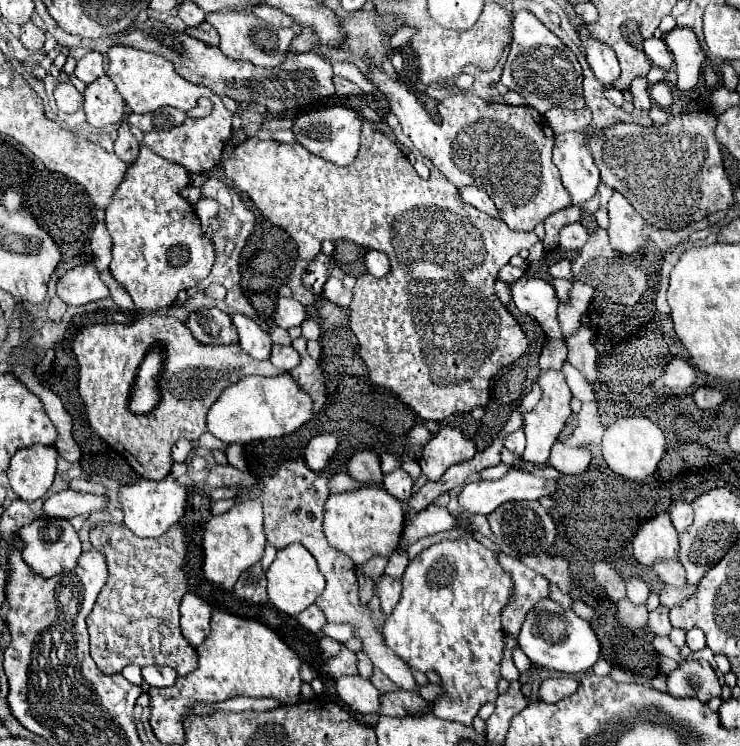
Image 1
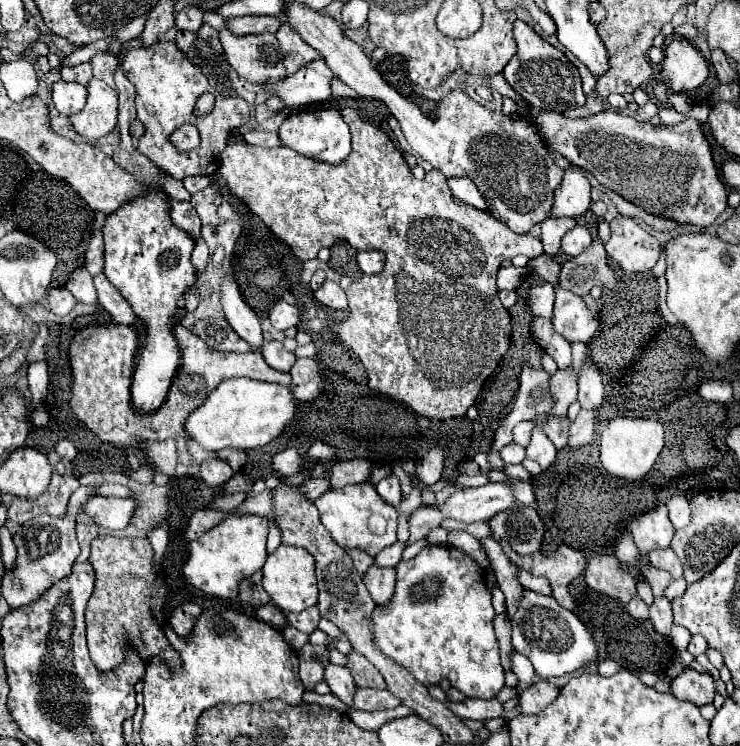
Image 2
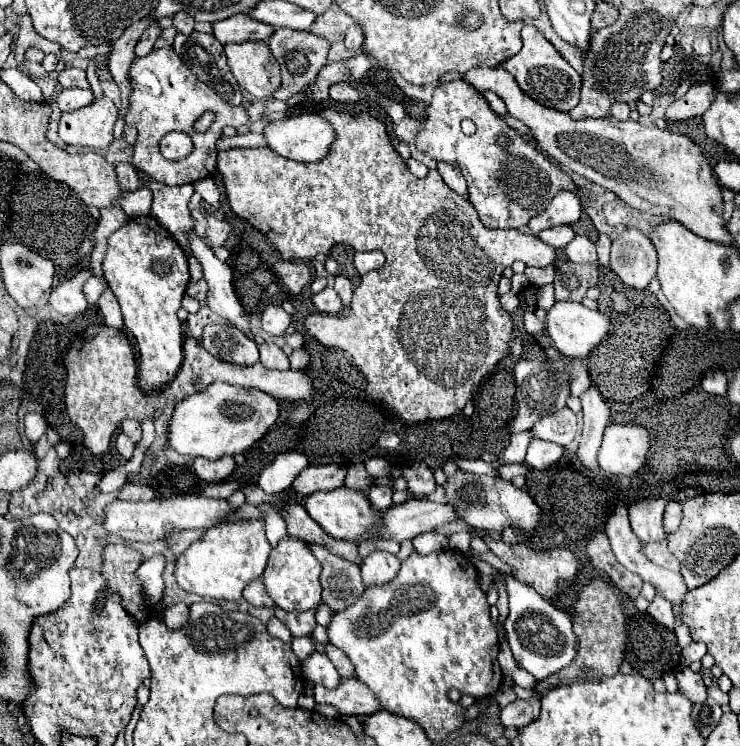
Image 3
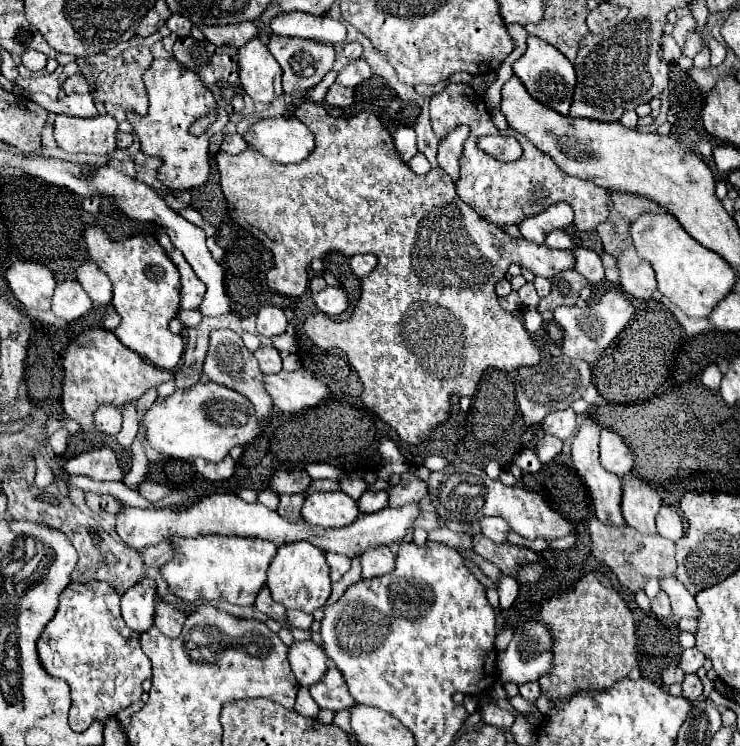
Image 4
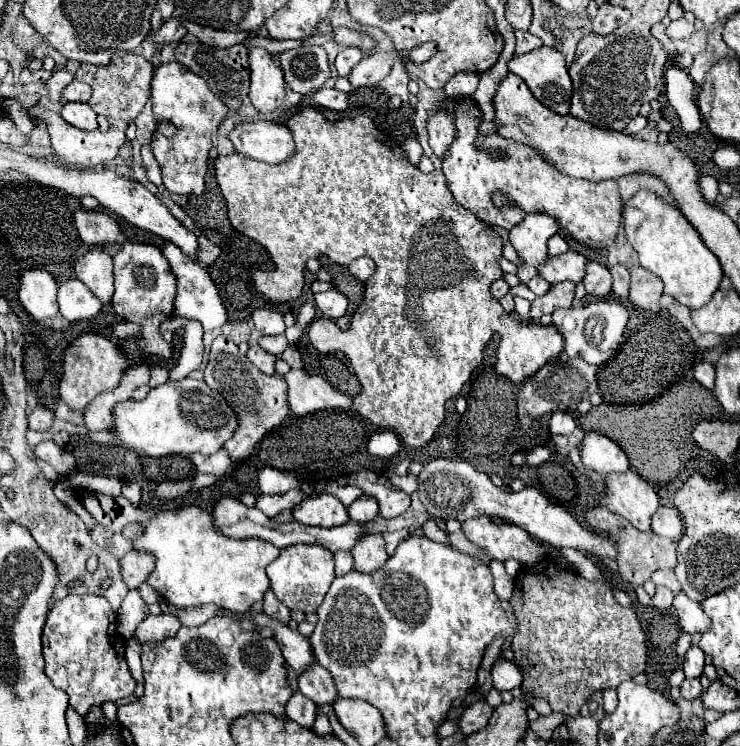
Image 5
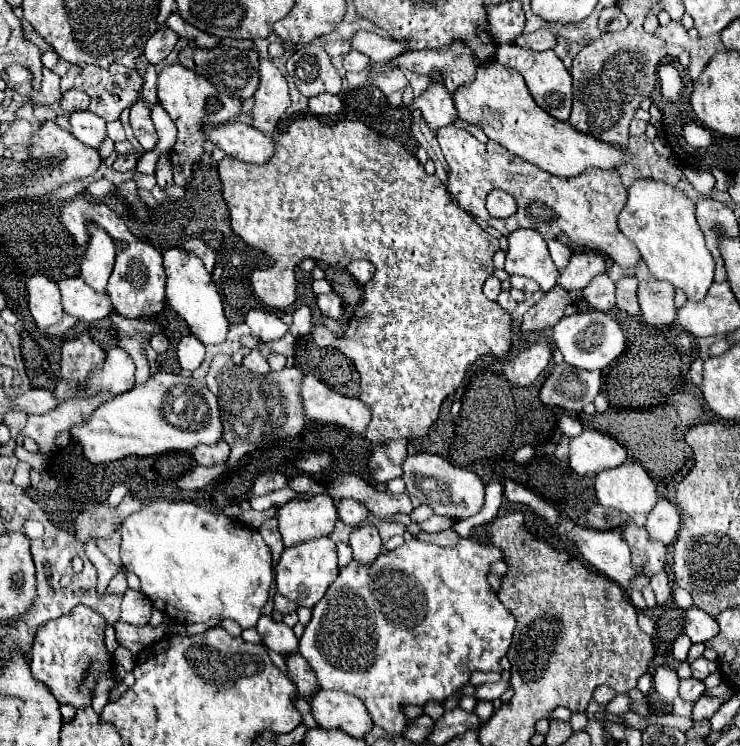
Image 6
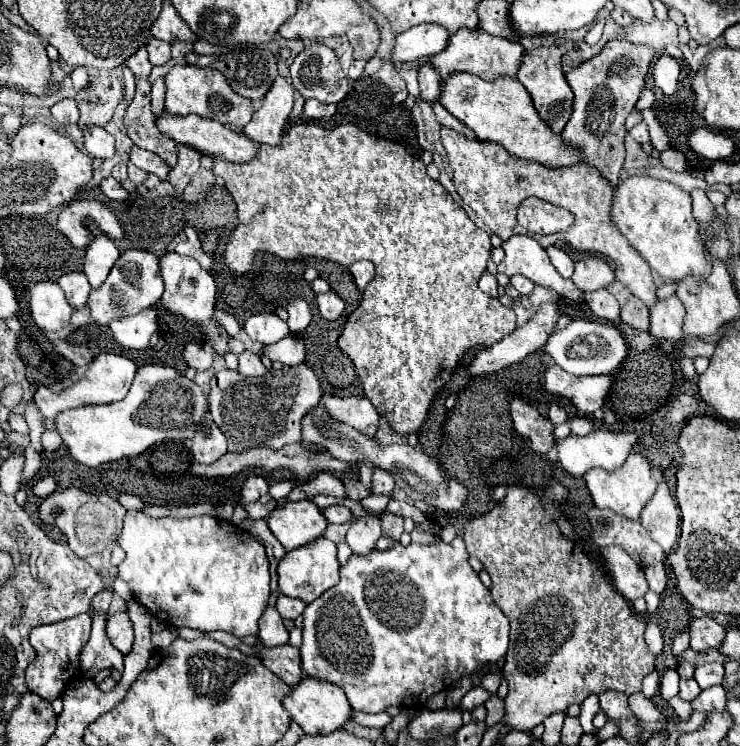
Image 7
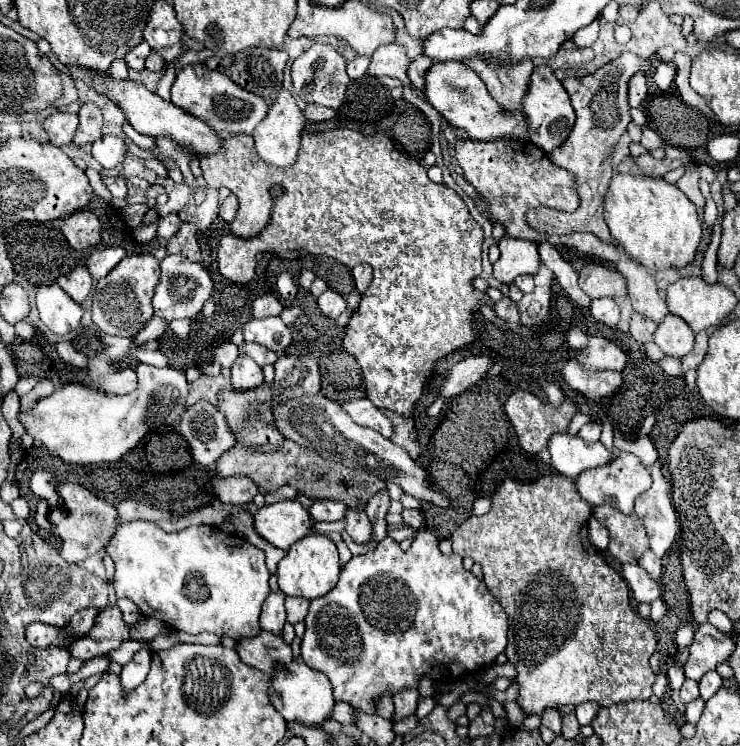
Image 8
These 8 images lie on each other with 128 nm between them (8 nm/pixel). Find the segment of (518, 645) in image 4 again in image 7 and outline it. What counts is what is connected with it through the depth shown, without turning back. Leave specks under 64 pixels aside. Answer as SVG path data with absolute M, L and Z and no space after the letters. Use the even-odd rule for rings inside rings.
M476 686L476 688L472 688L470 692L464 694L464 698L462 698L462 702L460 702L460 710L462 710L462 712L464 712L464 710L474 710L476 706L484 704L488 698L490 698L490 692L484 690L482 686Z

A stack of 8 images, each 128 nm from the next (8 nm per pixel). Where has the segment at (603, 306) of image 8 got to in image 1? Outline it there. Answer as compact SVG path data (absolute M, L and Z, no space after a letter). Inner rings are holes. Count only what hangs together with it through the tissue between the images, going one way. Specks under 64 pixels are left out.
M580 222L568 224L560 232L560 246L566 250L580 250L586 244L586 240L588 240L588 232Z

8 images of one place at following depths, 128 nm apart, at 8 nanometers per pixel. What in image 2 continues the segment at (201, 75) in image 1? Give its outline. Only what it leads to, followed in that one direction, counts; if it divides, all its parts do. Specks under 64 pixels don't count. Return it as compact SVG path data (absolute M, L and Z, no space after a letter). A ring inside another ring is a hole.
M320 58L310 62L308 68L298 70L294 76L286 76L286 80L272 84L272 88L286 102L286 106L298 108L304 104L326 102L331 98L331 80L332 72L326 66L326 62Z

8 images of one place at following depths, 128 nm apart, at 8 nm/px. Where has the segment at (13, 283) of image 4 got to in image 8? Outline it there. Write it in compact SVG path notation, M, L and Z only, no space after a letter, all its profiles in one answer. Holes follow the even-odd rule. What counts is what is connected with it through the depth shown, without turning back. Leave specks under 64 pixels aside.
M58 284L52 286L40 286L36 292L36 306L40 312L40 320L54 332L54 334L68 334L72 330L78 328L80 318L82 318L82 306L74 300L70 300L70 296L66 296L66 292L62 292L62 288L58 288Z

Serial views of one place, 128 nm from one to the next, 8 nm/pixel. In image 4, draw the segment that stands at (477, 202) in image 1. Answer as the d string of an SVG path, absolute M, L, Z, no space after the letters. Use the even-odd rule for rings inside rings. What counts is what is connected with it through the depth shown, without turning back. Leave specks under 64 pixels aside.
M459 125L438 144L438 164L444 172L450 174L452 180L458 178L458 158L462 152L462 144L468 138L469 127Z

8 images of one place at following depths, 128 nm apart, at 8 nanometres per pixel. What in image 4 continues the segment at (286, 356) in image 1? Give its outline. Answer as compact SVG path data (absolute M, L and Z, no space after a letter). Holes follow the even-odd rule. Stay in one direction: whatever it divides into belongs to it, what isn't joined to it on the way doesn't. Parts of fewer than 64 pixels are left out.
M260 346L256 352L254 352L254 358L258 360L260 364L260 370L264 374L278 374L282 370L282 360L280 360L280 354L276 348L272 346Z

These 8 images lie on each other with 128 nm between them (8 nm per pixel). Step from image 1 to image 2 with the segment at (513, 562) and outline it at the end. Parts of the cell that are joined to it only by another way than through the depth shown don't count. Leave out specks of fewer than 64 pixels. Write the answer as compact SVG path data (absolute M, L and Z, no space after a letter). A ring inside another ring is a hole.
M480 538L480 546L486 550L486 554L488 554L490 562L492 562L494 574L498 578L498 586L506 596L506 614L512 618L512 614L518 608L520 594L522 594L522 586L516 580L518 568L506 558L506 554L502 552L500 544L494 538Z

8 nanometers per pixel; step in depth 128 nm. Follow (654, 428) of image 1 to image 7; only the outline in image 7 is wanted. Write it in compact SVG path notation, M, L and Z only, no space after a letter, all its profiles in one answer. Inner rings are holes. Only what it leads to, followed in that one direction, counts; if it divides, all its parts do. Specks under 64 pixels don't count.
M600 426L594 428L594 432L590 432L588 436L580 438L576 434L570 434L562 440L556 440L558 446L558 460L562 464L562 468L566 472L570 472L572 476L582 476L584 472L588 472L590 468L604 468L604 470L616 470L626 460L630 454L630 447L638 442L638 435L634 432L621 434L620 446L620 432L614 433Z

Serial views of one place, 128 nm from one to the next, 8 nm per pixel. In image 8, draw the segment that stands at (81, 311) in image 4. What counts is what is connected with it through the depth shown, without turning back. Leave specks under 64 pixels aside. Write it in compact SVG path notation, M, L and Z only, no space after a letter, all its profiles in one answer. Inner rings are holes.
M78 266L68 276L60 276L58 284L70 298L74 298L78 304L82 304L86 300L86 296L90 294L92 278L90 278L90 272L86 266Z

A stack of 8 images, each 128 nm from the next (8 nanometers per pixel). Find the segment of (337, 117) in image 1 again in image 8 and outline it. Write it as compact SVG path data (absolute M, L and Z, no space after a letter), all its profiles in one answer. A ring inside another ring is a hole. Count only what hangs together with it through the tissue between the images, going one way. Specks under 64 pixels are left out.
M84 70L84 78L90 80L90 86L102 94L106 100L114 102L126 116L126 122L132 124L134 130L138 130L140 134L158 138L158 136L166 136L170 140L174 140L180 146L186 146L188 150L192 150L194 154L202 154L202 152L218 152L218 144L222 144L222 140L210 132L210 128L206 128L206 124L202 124L202 120L190 116L186 110L176 108L172 102L162 100L156 92L150 92L148 88L144 88L142 84L138 84L136 80L120 80L120 78L112 78L112 76L104 76L98 72L88 72Z

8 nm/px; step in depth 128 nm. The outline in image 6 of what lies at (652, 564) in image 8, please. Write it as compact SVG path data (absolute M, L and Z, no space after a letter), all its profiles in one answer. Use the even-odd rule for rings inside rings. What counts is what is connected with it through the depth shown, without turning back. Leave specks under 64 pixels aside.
M666 572L654 574L654 576L650 578L650 588L654 590L658 604L664 604L664 602L668 600L668 596L670 596L670 582L668 582Z

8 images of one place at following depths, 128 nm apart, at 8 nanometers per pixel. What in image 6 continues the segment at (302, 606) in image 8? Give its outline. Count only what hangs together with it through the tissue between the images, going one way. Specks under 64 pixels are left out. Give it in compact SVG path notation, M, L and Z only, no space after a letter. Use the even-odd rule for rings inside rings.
M276 594L274 596L274 610L280 612L280 614L290 614L290 612L296 612L298 610L298 604L294 604L292 600L288 600L282 594Z

